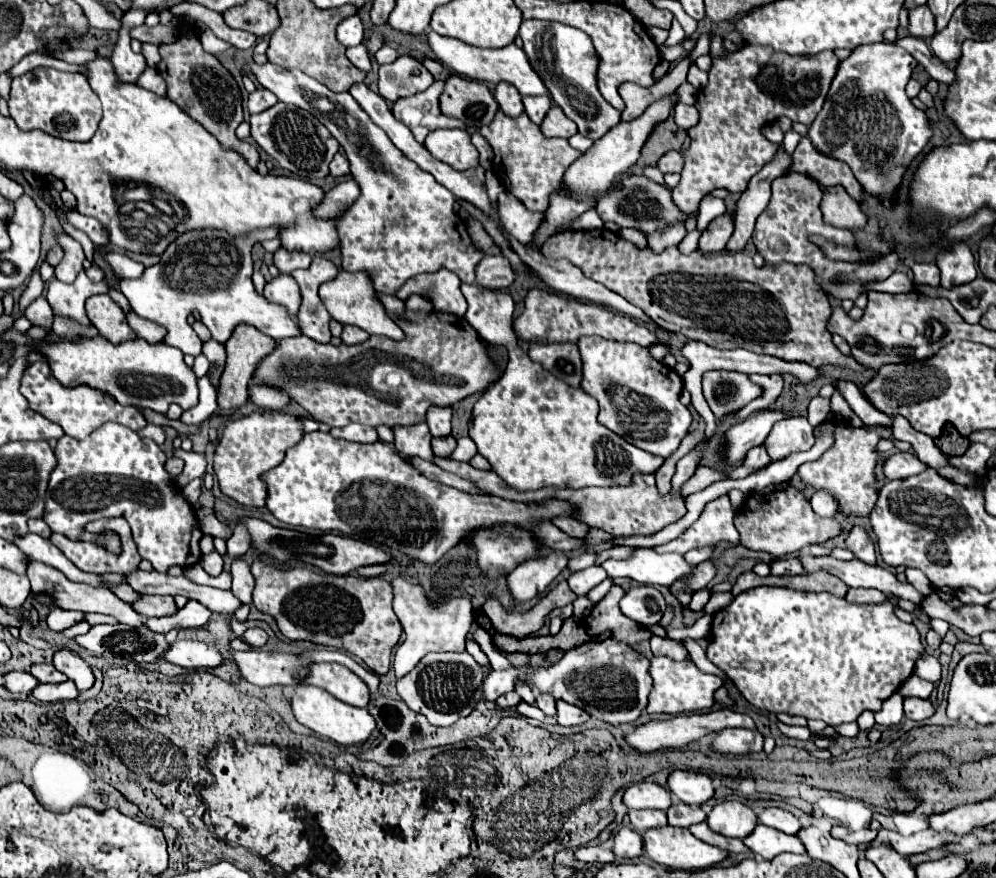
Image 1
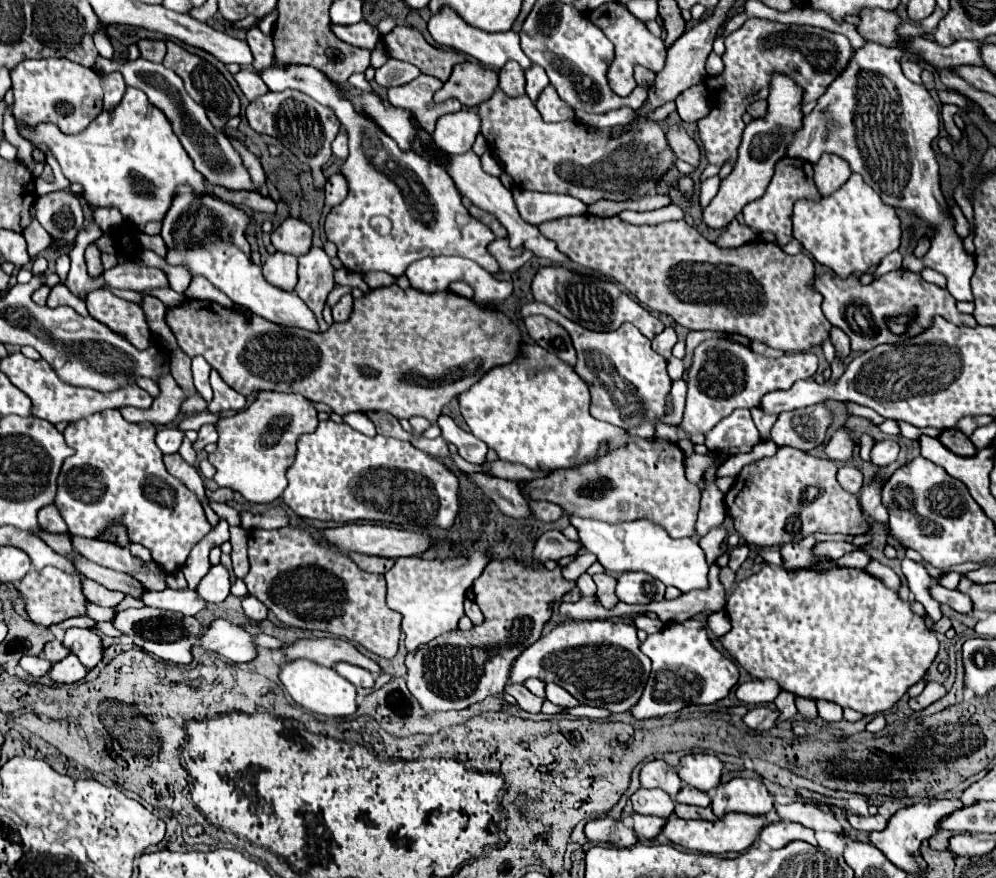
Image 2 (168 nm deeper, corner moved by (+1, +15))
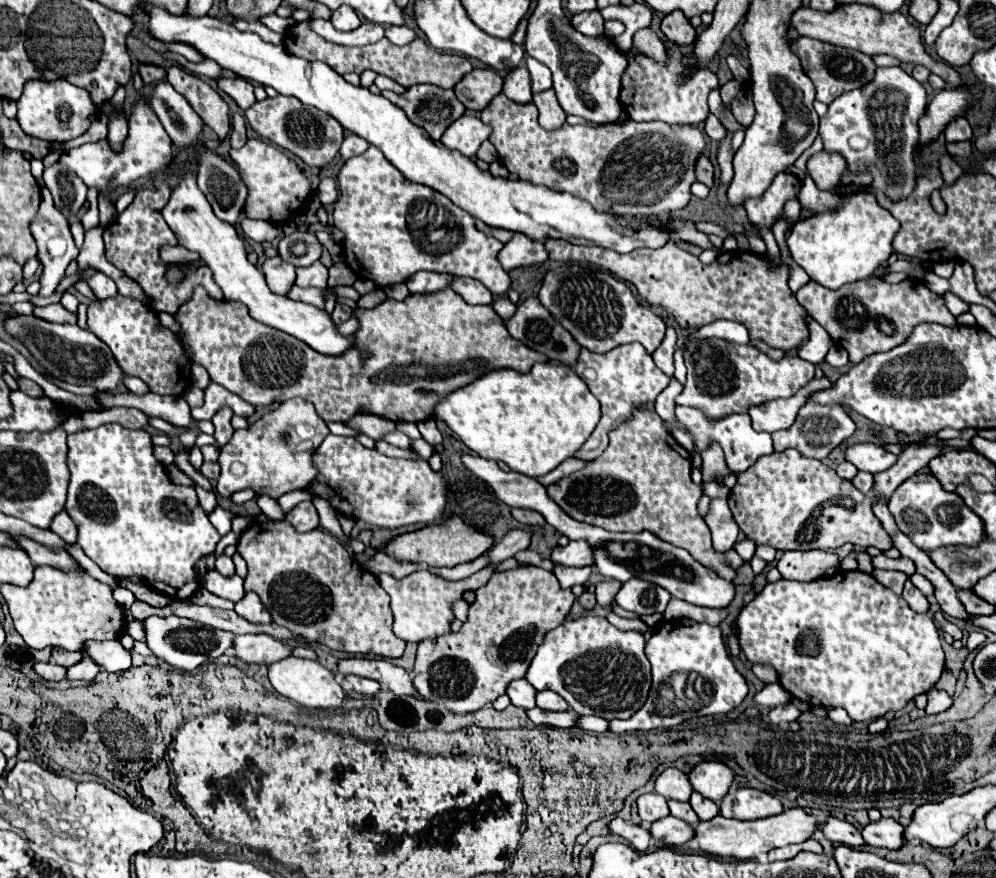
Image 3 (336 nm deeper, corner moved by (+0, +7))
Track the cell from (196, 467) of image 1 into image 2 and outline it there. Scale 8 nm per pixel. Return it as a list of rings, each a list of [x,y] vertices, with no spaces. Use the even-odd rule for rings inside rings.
[[[204,424],[204,426],[198,430],[198,438],[196,438],[196,442],[192,442],[192,448],[194,448],[196,452],[200,452],[200,450],[204,450],[206,444],[216,442],[216,440],[218,440],[218,434],[216,434],[214,424]]]

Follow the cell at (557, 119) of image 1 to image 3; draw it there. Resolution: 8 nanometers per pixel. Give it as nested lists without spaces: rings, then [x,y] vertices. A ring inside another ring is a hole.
[[[553,88],[535,94],[533,96],[533,104],[539,108],[539,124],[545,130],[555,130],[555,128],[559,128],[559,126],[565,124],[565,116],[567,114],[559,106]]]

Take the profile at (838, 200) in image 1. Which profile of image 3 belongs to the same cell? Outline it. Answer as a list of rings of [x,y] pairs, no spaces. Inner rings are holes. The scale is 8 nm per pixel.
[[[825,150],[813,154],[807,162],[807,172],[819,190],[833,190],[839,184],[845,168],[847,164],[843,156],[839,156],[837,152],[825,152]]]

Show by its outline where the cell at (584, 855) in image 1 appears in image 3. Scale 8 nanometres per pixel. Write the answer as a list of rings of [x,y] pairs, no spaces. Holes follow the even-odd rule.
[[[615,818],[611,824],[609,824],[611,832],[613,834],[619,834],[621,838],[625,838],[635,850],[639,852],[645,852],[651,844],[651,832],[643,826],[637,826],[633,822],[625,822],[623,818]]]

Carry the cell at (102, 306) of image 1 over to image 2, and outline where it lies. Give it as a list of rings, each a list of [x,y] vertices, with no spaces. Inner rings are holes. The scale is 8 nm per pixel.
[[[108,288],[88,292],[86,306],[92,318],[104,322],[114,332],[126,336],[136,348],[148,348],[154,342],[142,308],[134,302],[114,296]]]

